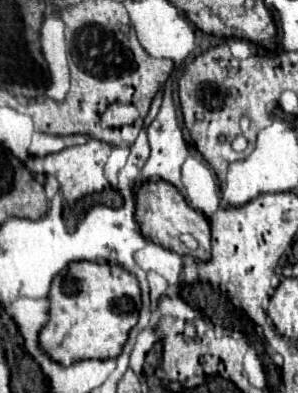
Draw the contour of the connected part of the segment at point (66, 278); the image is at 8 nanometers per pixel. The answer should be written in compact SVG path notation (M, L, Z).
M69 264L55 276L49 298L49 322L39 334L39 344L53 360L65 366L89 358L117 358L141 310L137 278L119 264Z

